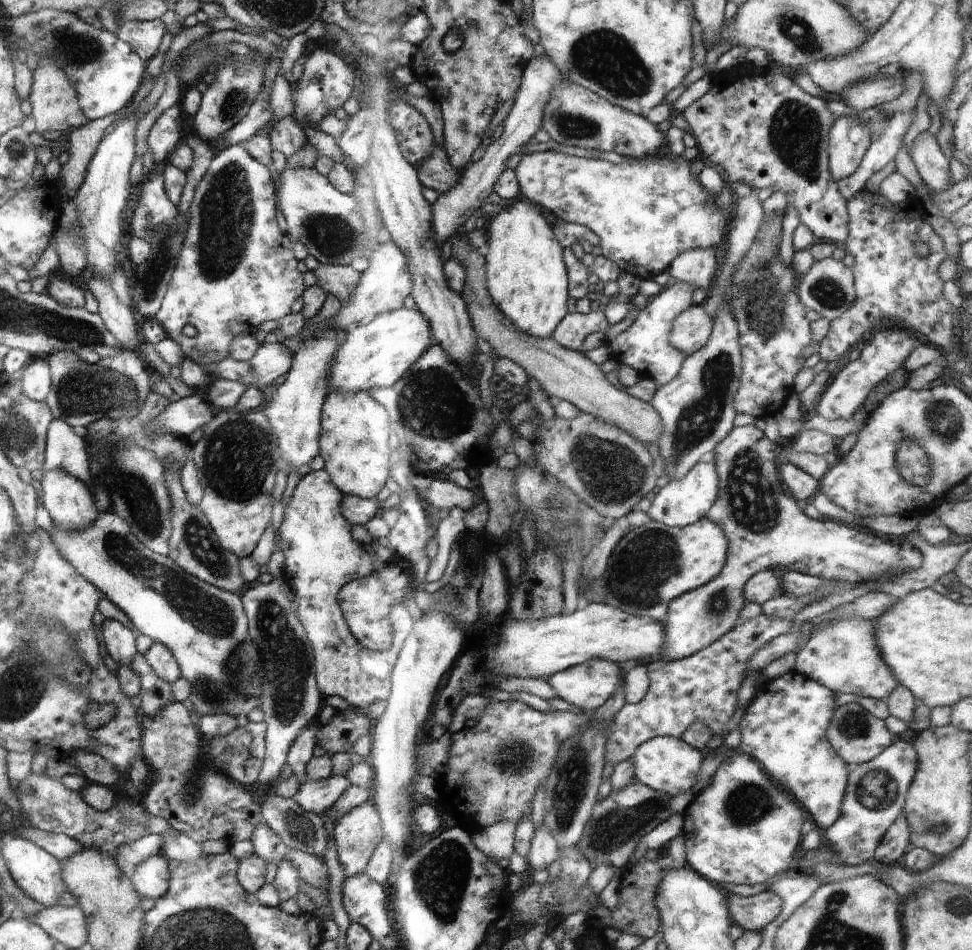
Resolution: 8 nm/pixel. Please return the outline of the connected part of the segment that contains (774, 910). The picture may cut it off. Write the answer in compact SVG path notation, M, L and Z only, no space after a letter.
M771 890L744 897L728 894L728 912L732 924L745 931L760 931L782 911L782 898Z

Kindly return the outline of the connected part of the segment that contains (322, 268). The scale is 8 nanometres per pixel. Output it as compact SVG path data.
M320 263L313 271L316 275L316 285L322 287L327 293L336 296L341 304L350 300L351 292L359 283L360 273L351 265L327 265Z

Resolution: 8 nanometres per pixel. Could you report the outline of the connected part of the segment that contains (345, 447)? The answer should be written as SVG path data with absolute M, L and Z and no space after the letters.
M366 392L328 394L322 408L319 455L324 460L332 484L344 495L376 499L390 476L389 434L392 429L386 408Z

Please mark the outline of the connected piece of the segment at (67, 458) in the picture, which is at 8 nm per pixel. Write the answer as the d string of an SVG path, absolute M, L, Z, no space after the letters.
M53 419L48 428L48 441L45 443L44 470L62 468L72 473L92 489L95 480L90 474L88 446L85 440L75 434L64 420Z

